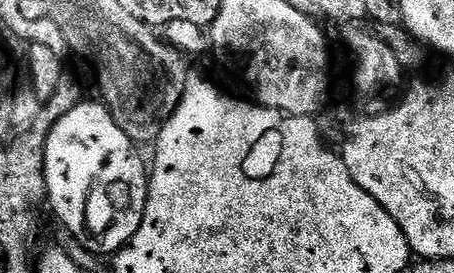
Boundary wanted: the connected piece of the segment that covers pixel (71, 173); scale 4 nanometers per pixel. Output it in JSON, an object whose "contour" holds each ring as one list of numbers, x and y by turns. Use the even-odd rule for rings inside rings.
{"contour":[[81,101,61,121,57,121,47,139,45,153,45,181,47,199,55,215,76,235,78,242,96,257,114,256,141,229,141,221,147,208,149,167,131,144,132,136,122,131,102,101]]}

